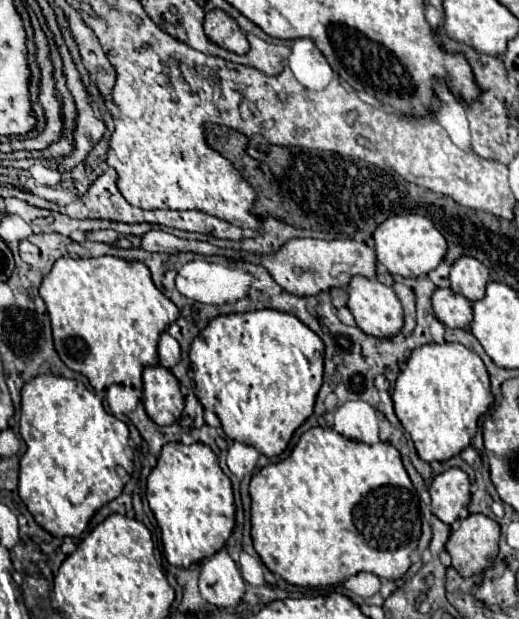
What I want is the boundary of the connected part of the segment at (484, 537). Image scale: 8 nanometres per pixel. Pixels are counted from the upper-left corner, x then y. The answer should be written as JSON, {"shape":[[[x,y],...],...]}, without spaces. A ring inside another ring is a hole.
{"shape":[[[469,514],[459,528],[451,532],[445,550],[453,558],[453,568],[461,576],[473,576],[487,570],[499,552],[501,528],[485,514]]]}

